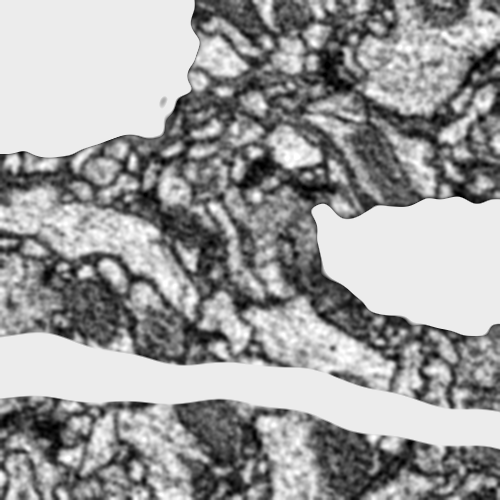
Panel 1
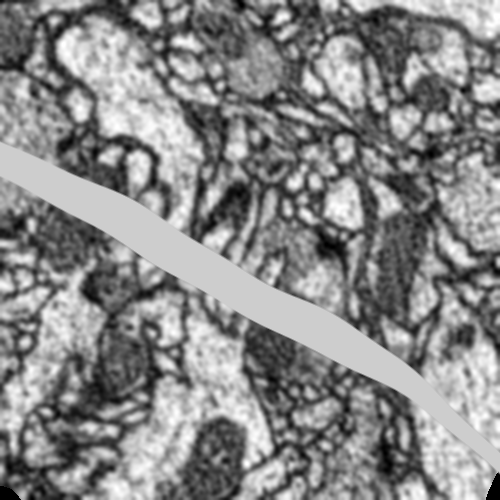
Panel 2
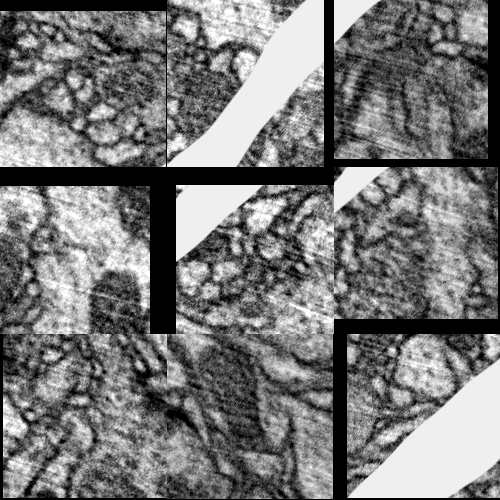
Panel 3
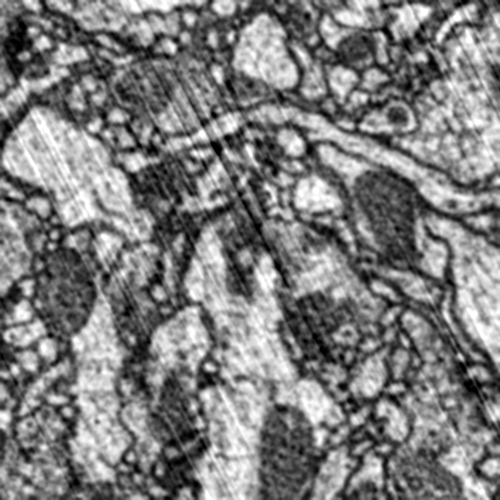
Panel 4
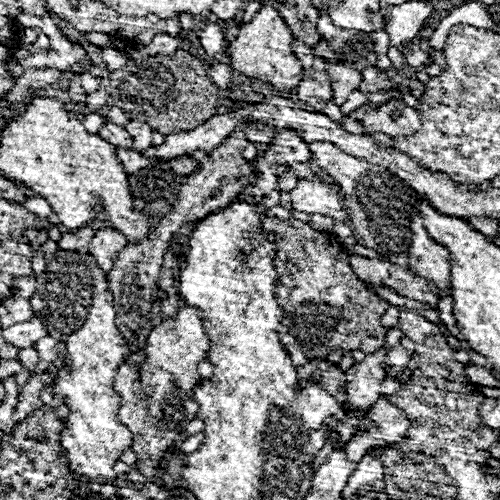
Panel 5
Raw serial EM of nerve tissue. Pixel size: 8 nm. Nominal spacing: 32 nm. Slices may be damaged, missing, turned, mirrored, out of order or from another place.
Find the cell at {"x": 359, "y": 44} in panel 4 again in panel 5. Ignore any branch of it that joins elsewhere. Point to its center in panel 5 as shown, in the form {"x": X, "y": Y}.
{"x": 355, "y": 48}

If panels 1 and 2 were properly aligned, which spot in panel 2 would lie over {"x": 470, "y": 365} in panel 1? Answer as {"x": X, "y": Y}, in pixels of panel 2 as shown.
{"x": 323, "y": 499}

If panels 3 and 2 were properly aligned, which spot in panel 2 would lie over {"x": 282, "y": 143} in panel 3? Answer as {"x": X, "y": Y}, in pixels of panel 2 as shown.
{"x": 106, "y": 259}

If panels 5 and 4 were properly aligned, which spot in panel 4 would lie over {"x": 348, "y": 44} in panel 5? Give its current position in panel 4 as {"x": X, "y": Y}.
{"x": 348, "y": 44}

